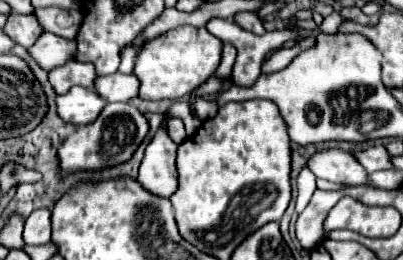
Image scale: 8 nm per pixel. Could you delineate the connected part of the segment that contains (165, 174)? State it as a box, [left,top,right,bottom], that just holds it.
[137,126,177,196]

